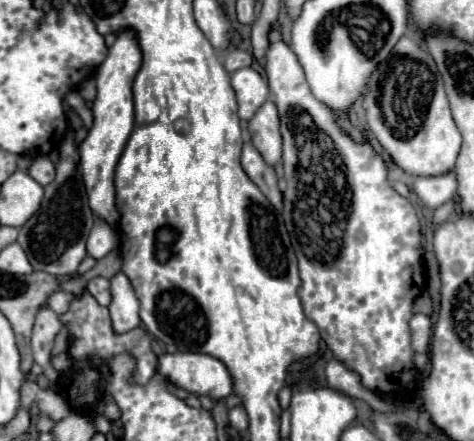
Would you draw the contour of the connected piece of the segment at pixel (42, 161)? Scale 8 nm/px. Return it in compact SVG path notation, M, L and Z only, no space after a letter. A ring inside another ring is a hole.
M37 156L33 158L31 166L27 168L27 174L35 178L41 186L47 186L55 178L55 166L49 156Z

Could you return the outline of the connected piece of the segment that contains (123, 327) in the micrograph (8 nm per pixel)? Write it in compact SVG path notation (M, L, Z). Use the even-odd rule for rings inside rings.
M123 272L111 278L111 292L113 292L113 300L109 306L109 314L113 322L113 332L125 334L133 328L139 328L141 318L139 318L137 298L133 298L133 288L129 286L129 280L125 278Z

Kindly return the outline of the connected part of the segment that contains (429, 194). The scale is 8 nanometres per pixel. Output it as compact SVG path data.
M449 170L439 176L417 176L413 188L425 206L439 208L453 198L457 190L457 174L455 170Z

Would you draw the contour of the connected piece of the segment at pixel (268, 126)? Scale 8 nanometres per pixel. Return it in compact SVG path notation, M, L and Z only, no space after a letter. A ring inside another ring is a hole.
M267 100L257 114L249 120L251 142L263 156L269 166L275 166L281 160L281 134L279 134L279 116L271 100Z

